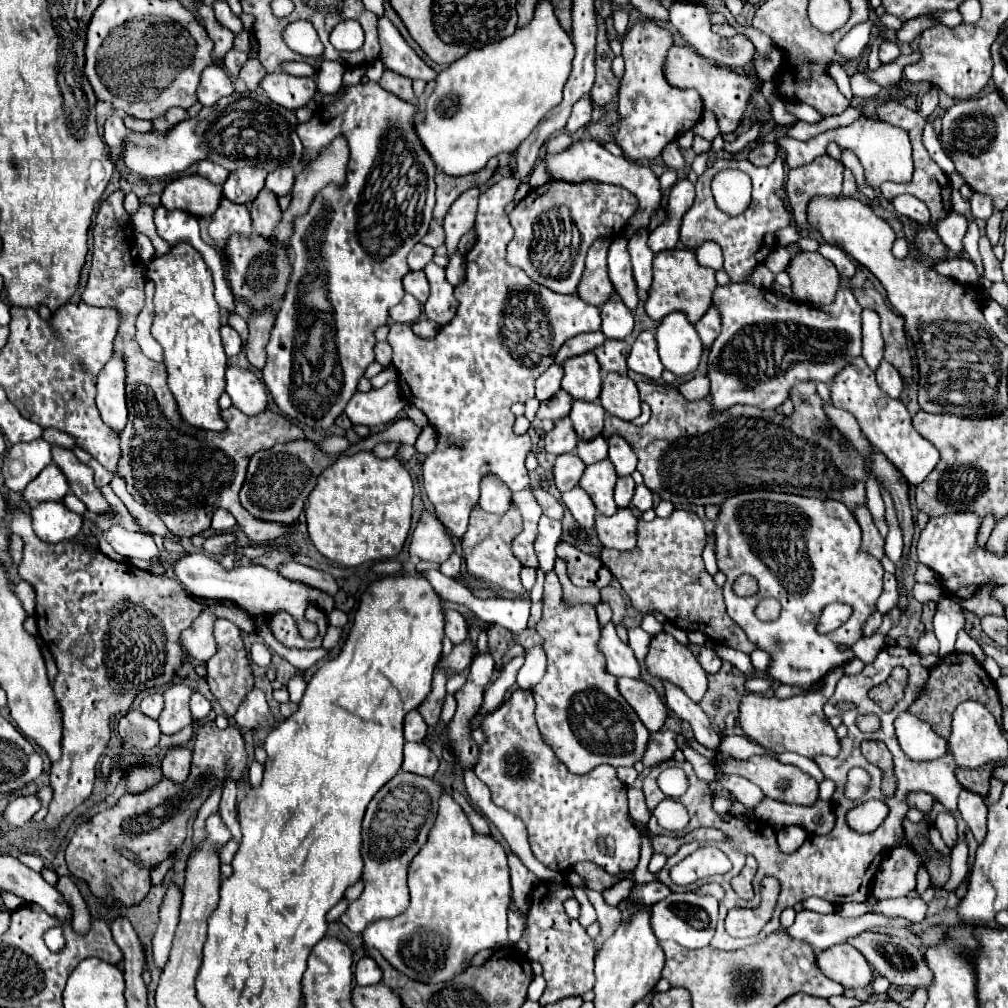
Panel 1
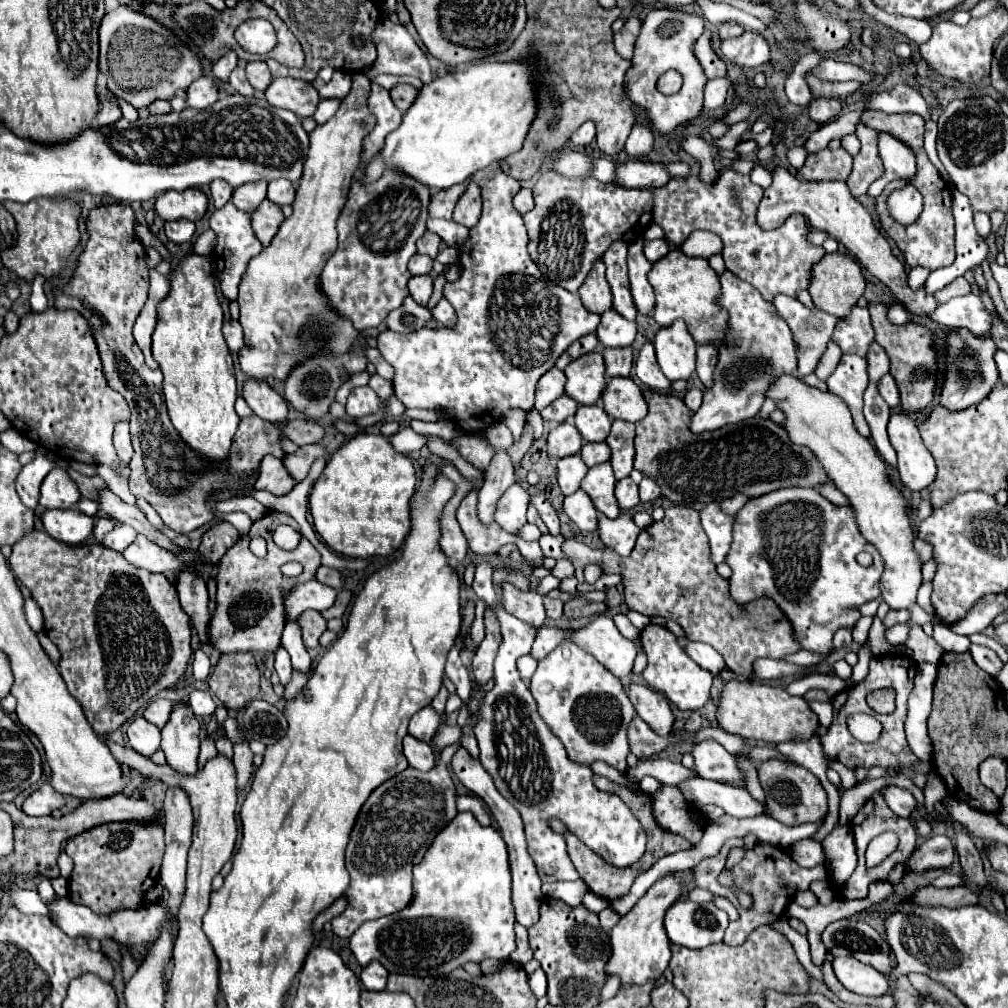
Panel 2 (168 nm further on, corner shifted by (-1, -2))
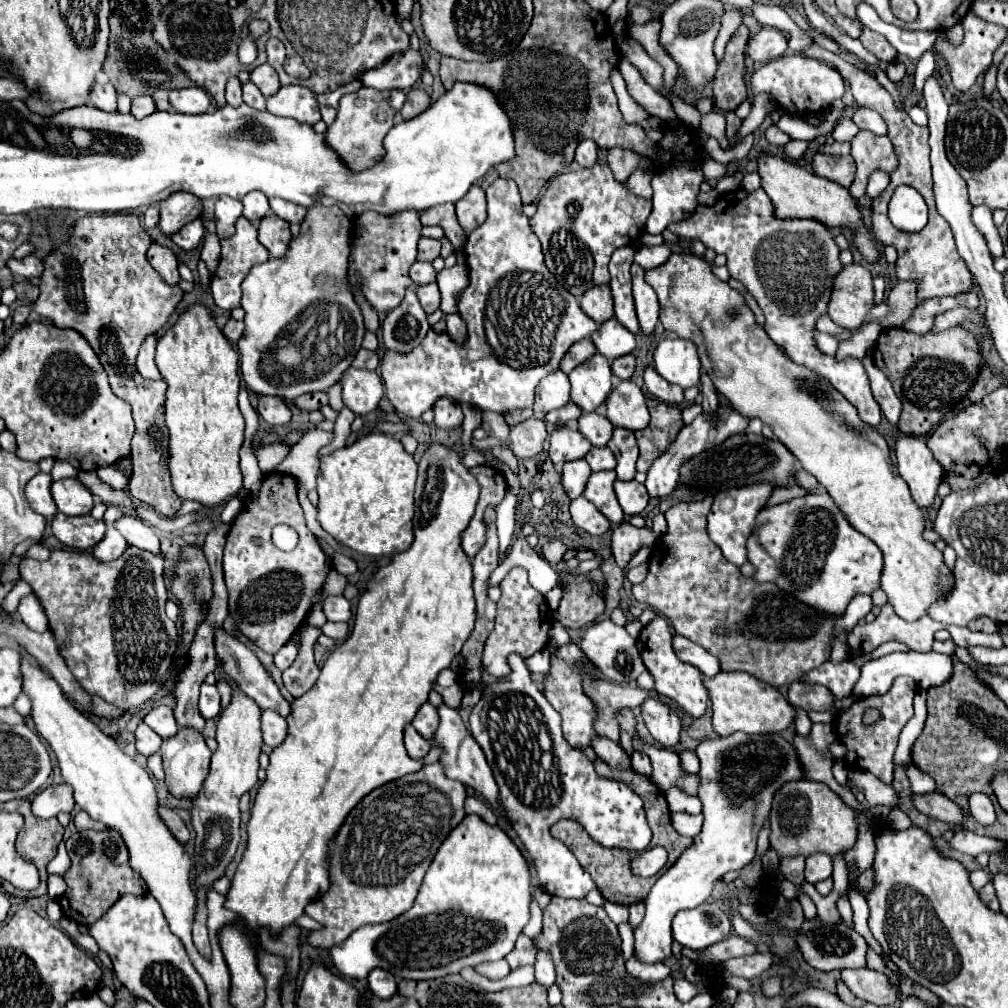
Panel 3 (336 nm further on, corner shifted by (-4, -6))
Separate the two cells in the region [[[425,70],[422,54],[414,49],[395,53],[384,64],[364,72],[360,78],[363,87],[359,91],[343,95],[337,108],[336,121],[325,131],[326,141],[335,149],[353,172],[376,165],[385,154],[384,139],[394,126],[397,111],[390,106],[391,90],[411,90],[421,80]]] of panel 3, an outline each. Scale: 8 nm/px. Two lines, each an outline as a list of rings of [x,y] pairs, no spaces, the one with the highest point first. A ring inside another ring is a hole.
[[[414,49],[395,53],[384,64],[364,72],[360,78],[363,86],[379,90],[411,90],[421,80],[425,70],[422,54]]]
[[[361,87],[343,95],[337,108],[336,121],[325,131],[326,141],[335,149],[353,172],[376,165],[385,154],[384,139],[394,126],[397,111],[390,106],[391,90]]]

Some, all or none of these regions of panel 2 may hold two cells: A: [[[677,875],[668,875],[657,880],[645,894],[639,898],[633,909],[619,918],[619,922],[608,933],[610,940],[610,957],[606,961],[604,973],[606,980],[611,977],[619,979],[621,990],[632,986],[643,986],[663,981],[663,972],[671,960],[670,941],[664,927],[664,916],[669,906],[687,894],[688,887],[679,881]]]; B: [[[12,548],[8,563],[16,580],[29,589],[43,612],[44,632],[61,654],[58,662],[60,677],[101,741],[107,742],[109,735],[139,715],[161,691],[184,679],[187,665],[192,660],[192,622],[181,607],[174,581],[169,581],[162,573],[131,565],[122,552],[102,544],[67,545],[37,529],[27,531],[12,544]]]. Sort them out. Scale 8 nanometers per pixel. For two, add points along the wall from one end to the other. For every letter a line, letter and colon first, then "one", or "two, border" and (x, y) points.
A: one
B: one

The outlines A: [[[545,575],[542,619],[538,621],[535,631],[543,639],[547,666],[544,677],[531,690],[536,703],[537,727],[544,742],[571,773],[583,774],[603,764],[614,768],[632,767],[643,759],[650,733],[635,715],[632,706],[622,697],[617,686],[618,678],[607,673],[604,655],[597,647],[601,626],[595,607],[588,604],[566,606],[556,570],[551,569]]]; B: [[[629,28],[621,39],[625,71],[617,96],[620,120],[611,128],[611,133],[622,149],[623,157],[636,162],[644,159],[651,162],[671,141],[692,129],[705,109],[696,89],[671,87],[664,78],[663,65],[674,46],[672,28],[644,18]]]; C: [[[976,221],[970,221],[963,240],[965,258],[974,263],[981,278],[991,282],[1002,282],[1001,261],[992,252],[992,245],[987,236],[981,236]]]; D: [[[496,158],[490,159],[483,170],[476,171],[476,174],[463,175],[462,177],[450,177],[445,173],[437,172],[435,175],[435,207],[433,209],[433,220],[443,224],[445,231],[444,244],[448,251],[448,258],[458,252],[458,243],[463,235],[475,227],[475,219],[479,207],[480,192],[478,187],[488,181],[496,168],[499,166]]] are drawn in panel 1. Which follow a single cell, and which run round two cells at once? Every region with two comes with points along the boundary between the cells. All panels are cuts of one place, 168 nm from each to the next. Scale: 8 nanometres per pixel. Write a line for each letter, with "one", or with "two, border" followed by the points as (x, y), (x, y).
A: one
B: one
C: two, border (981, 236), (978, 240), (978, 252), (984, 269), (983, 276)
D: two, border (477, 188), (468, 188), (449, 207), (442, 220), (443, 223)

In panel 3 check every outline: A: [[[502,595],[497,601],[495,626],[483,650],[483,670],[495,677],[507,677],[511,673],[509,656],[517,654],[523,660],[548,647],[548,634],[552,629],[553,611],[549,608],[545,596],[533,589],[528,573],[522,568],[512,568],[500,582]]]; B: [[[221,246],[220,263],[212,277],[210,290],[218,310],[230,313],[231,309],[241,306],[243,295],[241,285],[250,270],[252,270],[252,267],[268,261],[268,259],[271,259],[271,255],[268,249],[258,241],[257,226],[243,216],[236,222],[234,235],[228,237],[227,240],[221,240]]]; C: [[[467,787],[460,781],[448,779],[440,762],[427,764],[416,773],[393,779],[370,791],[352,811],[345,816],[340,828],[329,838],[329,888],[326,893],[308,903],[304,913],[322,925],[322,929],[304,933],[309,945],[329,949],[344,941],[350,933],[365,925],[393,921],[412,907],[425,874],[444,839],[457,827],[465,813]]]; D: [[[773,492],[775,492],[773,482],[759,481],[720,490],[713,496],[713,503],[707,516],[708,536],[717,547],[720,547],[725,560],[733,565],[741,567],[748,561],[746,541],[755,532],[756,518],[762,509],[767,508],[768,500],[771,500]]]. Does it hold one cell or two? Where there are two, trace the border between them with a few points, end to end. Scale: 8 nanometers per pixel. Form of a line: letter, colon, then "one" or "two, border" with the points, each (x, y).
A: one
B: one
C: one
D: one

